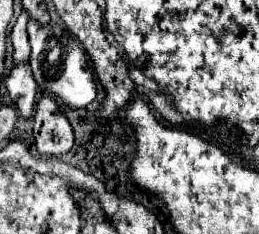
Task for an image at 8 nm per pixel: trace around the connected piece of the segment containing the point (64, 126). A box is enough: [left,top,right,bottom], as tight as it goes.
[34,96,74,156]

